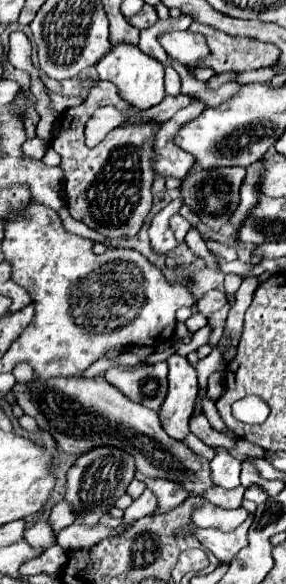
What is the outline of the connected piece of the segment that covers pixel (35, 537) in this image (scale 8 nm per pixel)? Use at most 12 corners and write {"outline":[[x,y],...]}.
{"outline":[[48,521],[26,531],[28,545],[46,549],[54,543]]}

